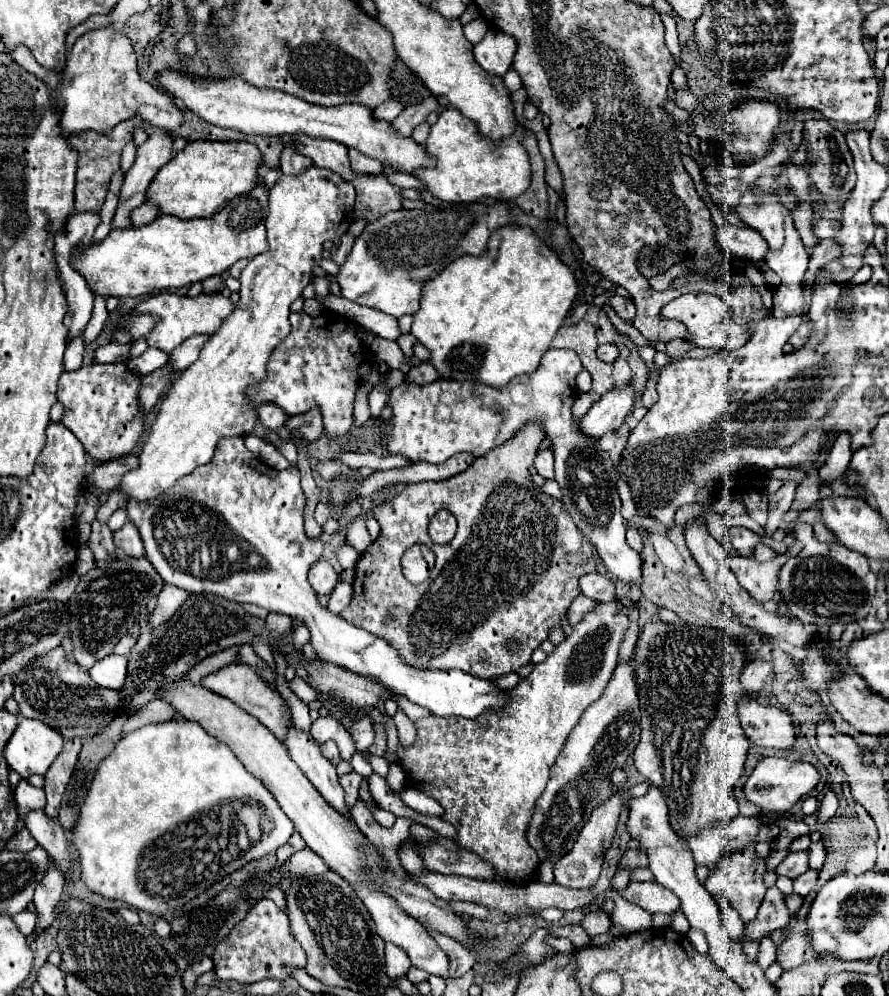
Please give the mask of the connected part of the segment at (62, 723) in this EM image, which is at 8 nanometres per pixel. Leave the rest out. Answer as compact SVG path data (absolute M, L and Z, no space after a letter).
M62 646L46 652L46 656L30 660L14 682L14 698L20 706L20 716L42 720L56 728L64 738L88 738L110 724L118 714L120 694L94 684L88 672L66 656Z

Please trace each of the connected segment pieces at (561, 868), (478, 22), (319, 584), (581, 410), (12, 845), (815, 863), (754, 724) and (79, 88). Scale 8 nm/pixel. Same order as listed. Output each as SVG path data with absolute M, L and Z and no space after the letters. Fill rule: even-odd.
M628 788L618 790L610 800L606 800L602 806L598 806L592 812L592 816L590 816L588 824L582 828L574 848L554 866L554 880L560 886L564 886L564 888L590 888L590 886L594 886L594 882L598 880L598 874L600 874L604 852L608 850L608 846L612 842L612 836L614 836L614 830L616 830L616 822L618 822L618 814L622 810L624 798L630 798Z
M476 18L474 22L470 22L470 24L464 26L464 34L466 34L466 38L468 38L472 44L480 42L482 36L486 34L486 30L488 30L488 24L486 24L482 18Z
M318 560L316 564L312 564L310 568L310 584L318 594L330 594L334 590L334 586L338 584L340 578L344 578L346 582L352 582L354 572L352 570L344 570L342 574L338 574L326 560Z
M584 392L584 394L578 394L578 398L576 398L576 402L574 402L574 416L576 418L582 418L588 410L590 410L590 406L592 406L592 394L588 394L588 392Z
M22 828L12 840L4 844L6 850L20 850L20 852L30 852L34 846L36 846L36 840L30 836L30 832L26 832L26 828Z
M812 842L808 852L810 852L810 868L820 870L824 864L824 858L826 858L826 846L822 842Z
M742 698L738 702L738 716L750 742L774 750L788 750L794 746L794 722L784 710L762 706L754 698Z
M112 28L90 30L76 40L62 72L62 84L52 90L50 96L58 106L64 136L84 130L108 132L132 116L142 116L150 126L166 128L172 134L178 132L184 122L184 114L172 98L138 76L136 54L130 40Z

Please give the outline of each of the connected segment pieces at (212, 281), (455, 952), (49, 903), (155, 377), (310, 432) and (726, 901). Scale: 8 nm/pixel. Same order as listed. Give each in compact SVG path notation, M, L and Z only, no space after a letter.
M212 276L212 278L206 278L206 280L202 282L202 286L204 286L204 292L212 292L212 294L222 292L222 290L226 288L226 284L224 284L222 276Z
M430 932L430 936L438 942L438 946L440 946L440 948L448 954L448 958L450 958L450 972L448 972L450 978L460 978L460 976L464 976L464 974L476 964L474 954L468 952L466 948L462 948L458 942L452 942L452 938L446 938L446 936L434 934L434 932Z
M52 862L42 884L38 884L36 894L34 894L34 906L36 906L36 916L38 916L34 932L44 932L54 922L56 906L62 896L62 888L64 888L62 872Z
M158 368L156 372L142 378L140 390L138 390L138 406L142 406L144 412L150 412L154 404L160 400L166 384L172 380L172 372L168 368Z
M306 412L302 416L290 416L286 428L292 436L300 436L306 442L316 442L322 436L322 416L316 412Z
M714 894L714 900L718 902L720 910L722 910L722 918L724 918L724 926L728 930L728 934L732 938L742 938L742 930L744 930L744 922L738 914L738 910L732 906L730 898L726 894Z

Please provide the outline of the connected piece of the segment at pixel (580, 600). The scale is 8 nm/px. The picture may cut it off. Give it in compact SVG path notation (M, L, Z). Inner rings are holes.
M578 596L574 602L572 602L572 606L570 606L570 618L580 618L580 616L584 616L586 612L590 612L590 608L592 606L596 606L598 602L594 602L594 600L590 600L590 598L586 598L586 596Z

